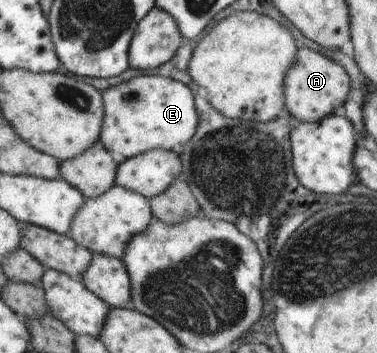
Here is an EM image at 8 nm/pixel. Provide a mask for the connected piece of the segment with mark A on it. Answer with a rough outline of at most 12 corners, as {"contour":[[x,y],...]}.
{"contour":[[299,47],[283,83],[287,111],[319,123],[345,103],[345,68]]}

